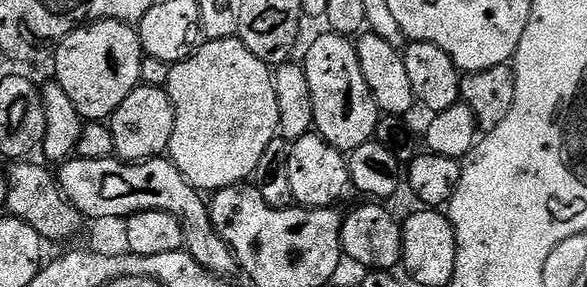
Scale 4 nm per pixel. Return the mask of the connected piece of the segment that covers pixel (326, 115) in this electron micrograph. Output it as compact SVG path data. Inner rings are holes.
M323 35L302 57L306 82L310 82L310 98L314 102L312 122L315 131L330 146L351 154L355 148L375 137L382 113L370 94L370 86L366 86L366 78L362 78L355 43L347 36Z

